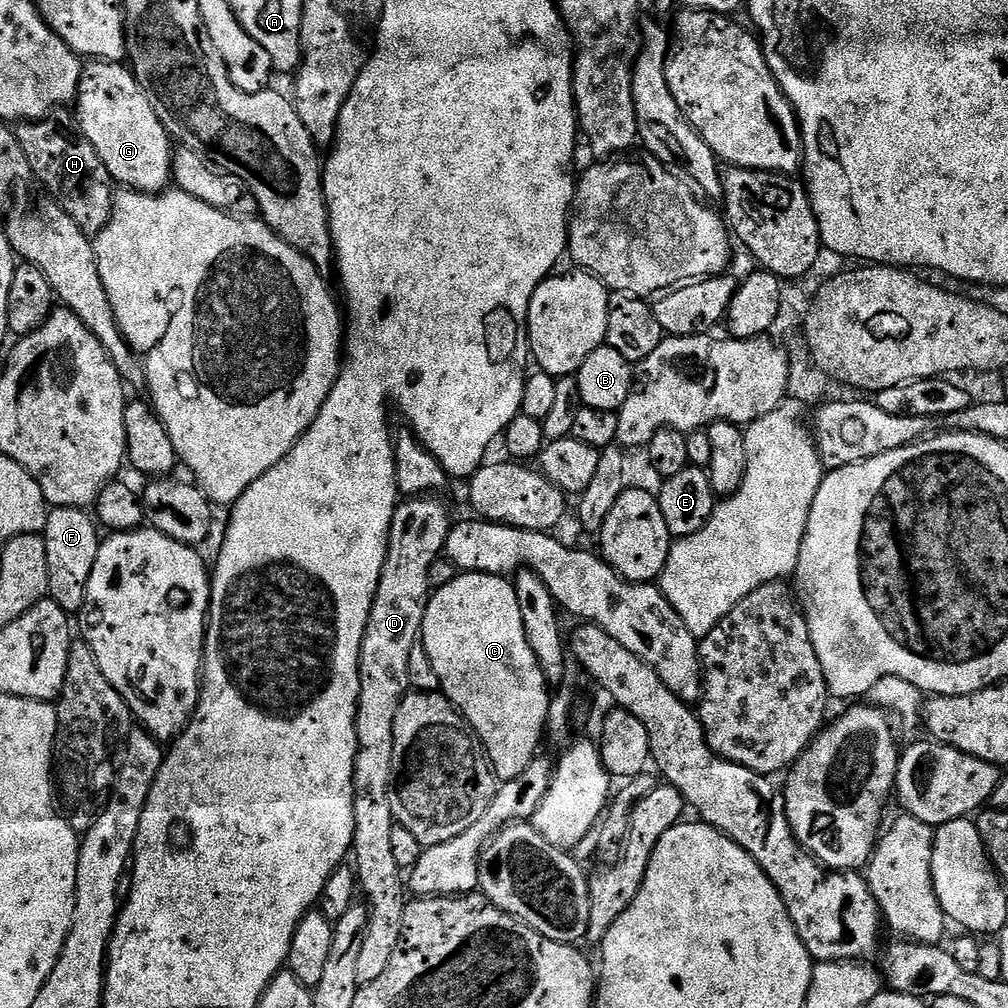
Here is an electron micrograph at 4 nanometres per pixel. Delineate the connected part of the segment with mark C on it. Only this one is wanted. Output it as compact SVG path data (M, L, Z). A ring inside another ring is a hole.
M485 572L457 574L450 586L437 588L429 595L420 627L420 640L440 683L439 691L464 715L484 745L497 781L518 778L518 774L522 774L522 770L526 770L526 766L537 759L540 739L546 736L550 686L534 658L534 650L530 650L530 642L526 642L526 629L522 627L522 610L518 610L515 583L503 576Z

